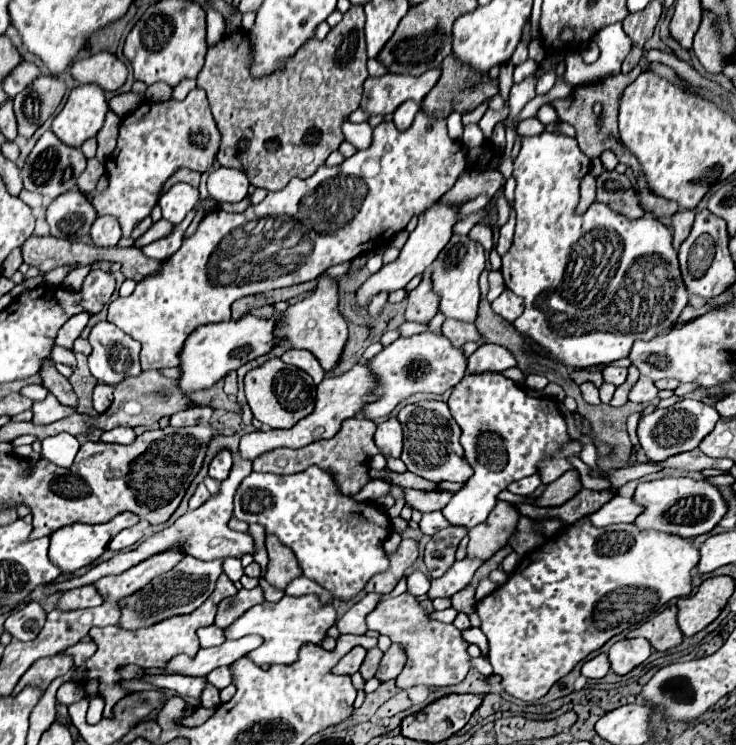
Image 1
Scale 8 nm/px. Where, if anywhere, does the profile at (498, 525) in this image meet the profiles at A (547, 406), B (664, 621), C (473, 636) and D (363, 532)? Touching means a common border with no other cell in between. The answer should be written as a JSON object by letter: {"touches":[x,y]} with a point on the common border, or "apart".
{"A":{"touches":[487,517]},"B":"apart","C":"apart","D":"apart"}

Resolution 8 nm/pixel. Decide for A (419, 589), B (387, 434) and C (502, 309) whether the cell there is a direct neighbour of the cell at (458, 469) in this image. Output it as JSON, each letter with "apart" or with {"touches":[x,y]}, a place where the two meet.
{"A":"apart","B":{"touches":[402,435]},"C":"apart"}

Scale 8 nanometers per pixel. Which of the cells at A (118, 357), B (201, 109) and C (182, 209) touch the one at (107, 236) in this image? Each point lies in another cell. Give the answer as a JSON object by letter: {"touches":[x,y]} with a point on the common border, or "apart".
{"A":"apart","B":{"touches":[117,221]},"C":"apart"}

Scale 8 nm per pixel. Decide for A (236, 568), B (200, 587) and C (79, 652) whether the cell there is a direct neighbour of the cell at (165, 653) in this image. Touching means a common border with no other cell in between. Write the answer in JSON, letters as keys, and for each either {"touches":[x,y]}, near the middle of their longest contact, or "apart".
{"A":{"touches":[228,577]},"B":{"touches":[174,615]},"C":{"touches":[90,655]}}

